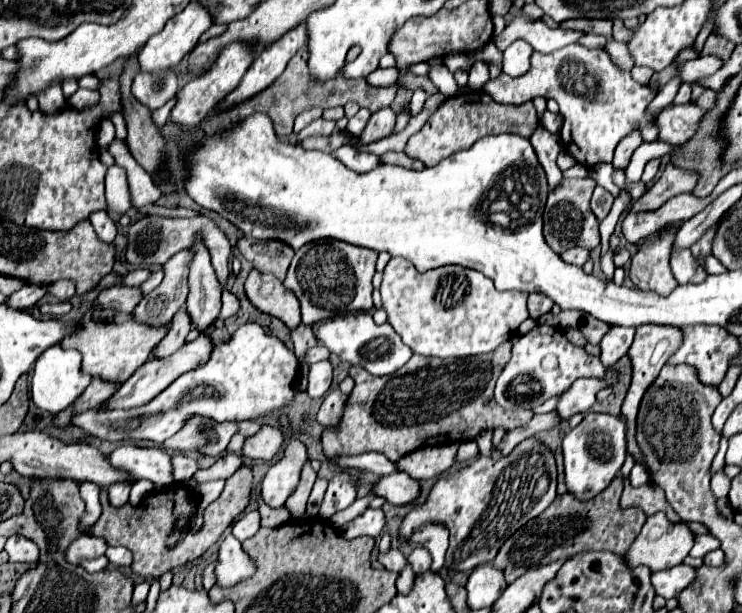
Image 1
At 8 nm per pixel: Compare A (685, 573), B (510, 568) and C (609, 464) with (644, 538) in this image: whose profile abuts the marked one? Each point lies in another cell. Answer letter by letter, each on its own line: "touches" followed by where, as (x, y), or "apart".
A: touches (668, 568)
B: touches (636, 536)
C: apart

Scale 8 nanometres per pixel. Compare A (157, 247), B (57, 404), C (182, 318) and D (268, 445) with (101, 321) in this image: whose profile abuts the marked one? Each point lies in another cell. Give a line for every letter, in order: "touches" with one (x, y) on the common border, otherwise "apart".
A: apart
B: touches (80, 359)
C: touches (160, 340)
D: apart

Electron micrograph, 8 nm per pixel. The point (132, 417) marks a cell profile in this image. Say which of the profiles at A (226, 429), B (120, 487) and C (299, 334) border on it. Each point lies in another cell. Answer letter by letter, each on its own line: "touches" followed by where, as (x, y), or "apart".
A: touches (201, 416)
B: apart
C: touches (297, 355)

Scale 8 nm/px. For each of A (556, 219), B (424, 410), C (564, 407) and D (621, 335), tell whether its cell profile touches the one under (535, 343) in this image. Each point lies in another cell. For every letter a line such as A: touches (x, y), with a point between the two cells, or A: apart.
A: apart
B: touches (497, 379)
C: touches (582, 376)
D: touches (601, 361)

